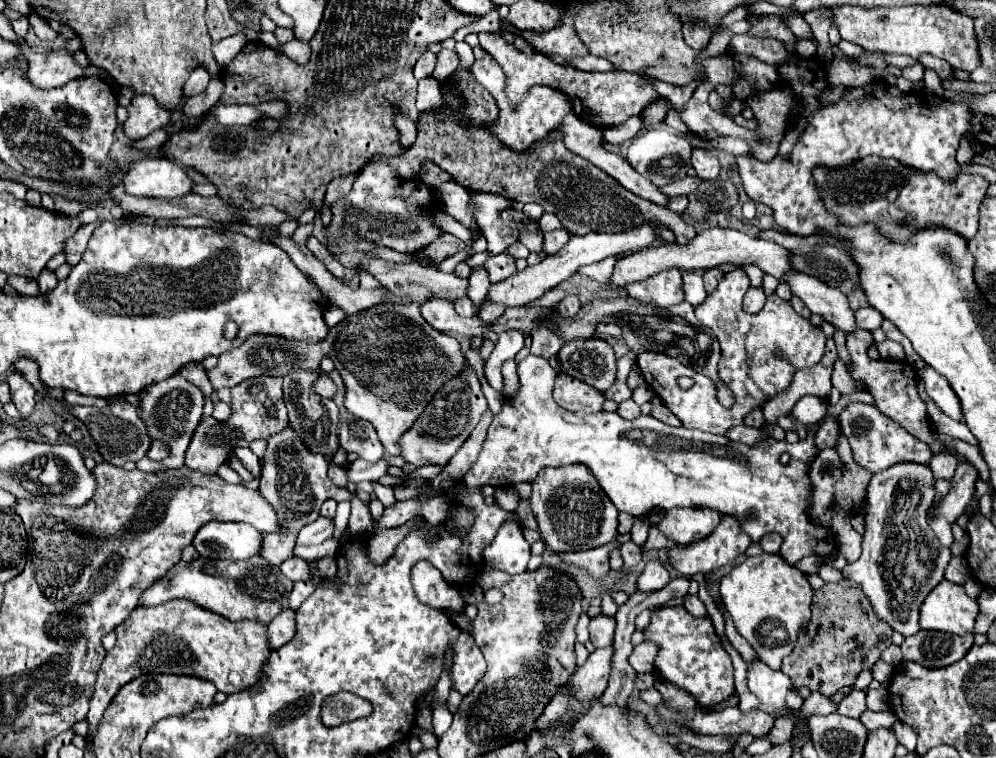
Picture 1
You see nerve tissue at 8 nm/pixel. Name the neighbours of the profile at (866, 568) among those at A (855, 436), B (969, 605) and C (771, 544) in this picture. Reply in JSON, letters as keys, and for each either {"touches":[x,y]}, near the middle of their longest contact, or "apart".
{"A":{"touches":[900,462]},"B":{"touches":[923,600]},"C":"apart"}

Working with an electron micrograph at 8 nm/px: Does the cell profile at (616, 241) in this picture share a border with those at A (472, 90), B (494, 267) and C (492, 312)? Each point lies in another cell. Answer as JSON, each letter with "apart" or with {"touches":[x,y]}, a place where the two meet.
{"A":{"touches":[620,231]},"B":{"touches":[503,279]},"C":{"touches":[496,302]}}

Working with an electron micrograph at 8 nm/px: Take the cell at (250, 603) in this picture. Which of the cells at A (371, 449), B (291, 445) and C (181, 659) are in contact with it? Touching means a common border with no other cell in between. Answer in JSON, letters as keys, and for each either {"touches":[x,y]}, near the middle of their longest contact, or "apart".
{"A":"apart","B":{"touches":[269,562]},"C":{"touches":[205,609]}}

